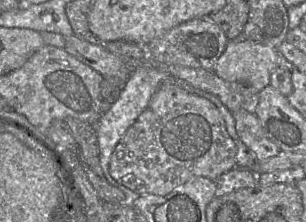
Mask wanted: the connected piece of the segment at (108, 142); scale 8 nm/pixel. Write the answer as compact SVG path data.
M145 62L142 66L138 67L133 74L131 75L130 79L127 81L127 84L123 91L121 92L118 100L111 106L111 108L99 119L96 124L91 124L94 126L95 131L97 132L97 139L98 139L98 146L99 146L99 157L100 157L100 165L103 170L103 173L107 179L107 181L119 188L123 191L125 195L124 204L133 206L133 203L136 199L139 198L139 194L132 191L128 187L124 186L123 184L117 182L111 175L110 175L110 159L113 151L115 150L117 144L124 136L126 131L130 126L134 124L137 120L139 115L147 108L150 99L155 94L155 92L159 89L162 84L175 84L182 89L186 90L187 92L206 98L210 102L212 102L220 111L224 121L226 130L231 136L232 139L235 141L239 140L238 134L236 131L236 123L234 119L233 112L231 112L221 101L220 99L208 92L202 91L193 87L188 82L176 78L173 76L169 71L165 69L158 69L157 67L151 65L150 62Z

